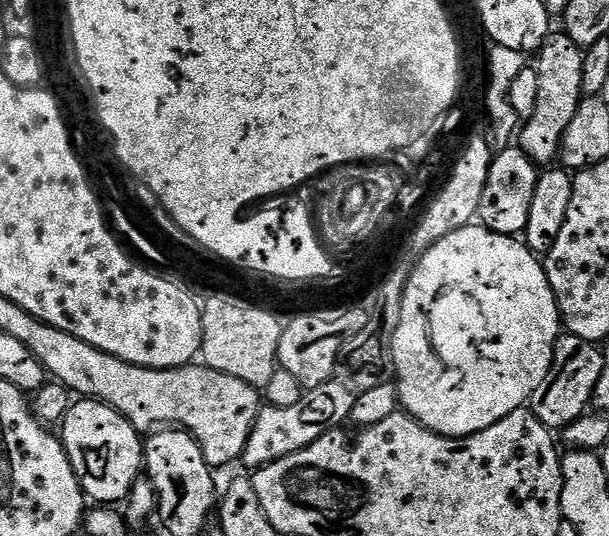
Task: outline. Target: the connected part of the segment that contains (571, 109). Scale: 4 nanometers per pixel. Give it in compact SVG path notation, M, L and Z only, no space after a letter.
M562 31L552 32L537 54L537 68L541 84L537 94L537 108L528 121L522 122L517 141L536 166L547 167L558 158L559 145L565 135L565 127L577 115L577 107L585 94L581 87L581 67L584 50L573 43Z

